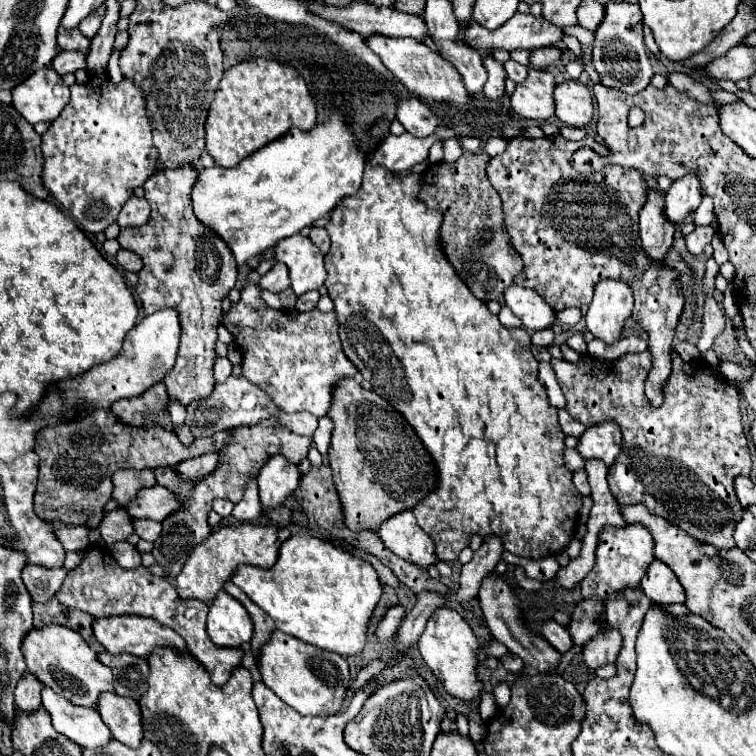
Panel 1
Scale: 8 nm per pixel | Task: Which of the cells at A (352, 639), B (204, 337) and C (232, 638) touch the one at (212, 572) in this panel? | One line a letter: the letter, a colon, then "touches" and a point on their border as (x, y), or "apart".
A: touches (256, 565)
B: apart
C: touches (215, 596)

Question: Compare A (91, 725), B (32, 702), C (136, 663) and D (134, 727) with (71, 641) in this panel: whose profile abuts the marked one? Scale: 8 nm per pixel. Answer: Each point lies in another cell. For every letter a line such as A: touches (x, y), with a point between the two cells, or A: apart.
A: touches (67, 699)
B: touches (35, 677)
C: touches (109, 667)
D: touches (99, 696)

